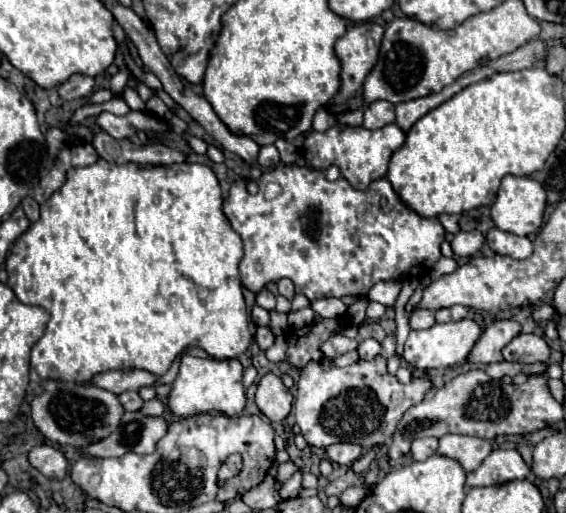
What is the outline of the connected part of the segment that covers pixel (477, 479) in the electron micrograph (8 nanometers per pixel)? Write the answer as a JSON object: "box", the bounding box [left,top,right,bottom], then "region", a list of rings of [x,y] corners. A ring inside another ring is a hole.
{"box":[466,449,530,487],"region":[[[494,449],[476,471],[466,475],[466,487],[498,485],[514,479],[526,479],[528,475],[530,467],[516,449]]]}

